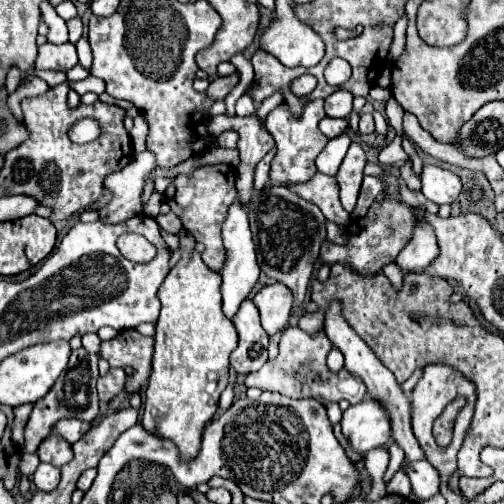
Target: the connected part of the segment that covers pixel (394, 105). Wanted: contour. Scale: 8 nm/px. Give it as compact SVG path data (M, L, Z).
M390 98L386 102L386 118L388 118L388 124L398 132L398 134L404 134L402 127L402 118L404 115L404 108L400 108L400 104Z

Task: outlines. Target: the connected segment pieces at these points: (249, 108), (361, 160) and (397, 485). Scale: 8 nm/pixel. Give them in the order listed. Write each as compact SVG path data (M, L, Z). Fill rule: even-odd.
M244 94L241 96L235 105L236 115L238 116L248 116L248 114L252 114L256 110L256 105L254 101L248 96Z
M352 142L348 148L346 158L340 164L340 170L336 172L336 182L340 186L340 202L342 206L352 212L358 200L358 192L360 192L360 184L362 184L362 170L366 166L366 154L362 150L360 144Z
M400 468L396 474L394 474L394 478L390 480L390 482L386 482L386 492L388 494L400 494L400 496L404 496L404 498L408 498L410 496L410 484L408 484L408 474L404 472L404 468Z

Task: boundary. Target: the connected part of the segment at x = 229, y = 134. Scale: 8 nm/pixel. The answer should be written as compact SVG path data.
M224 130L224 134L218 136L218 144L220 144L222 148L236 148L236 144L238 144L238 132Z

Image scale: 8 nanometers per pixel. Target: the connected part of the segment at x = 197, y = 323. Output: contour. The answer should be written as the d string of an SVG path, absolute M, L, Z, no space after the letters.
M180 240L180 248L184 250L182 260L170 270L170 274L158 290L162 310L156 322L156 348L152 358L152 374L146 388L142 426L150 432L158 432L158 436L170 438L180 448L182 460L190 460L198 454L202 428L216 414L218 398L222 390L228 386L228 358L238 344L238 336L236 326L230 318L224 316L220 308L220 274L210 270L202 262L200 254L194 252L192 240Z

